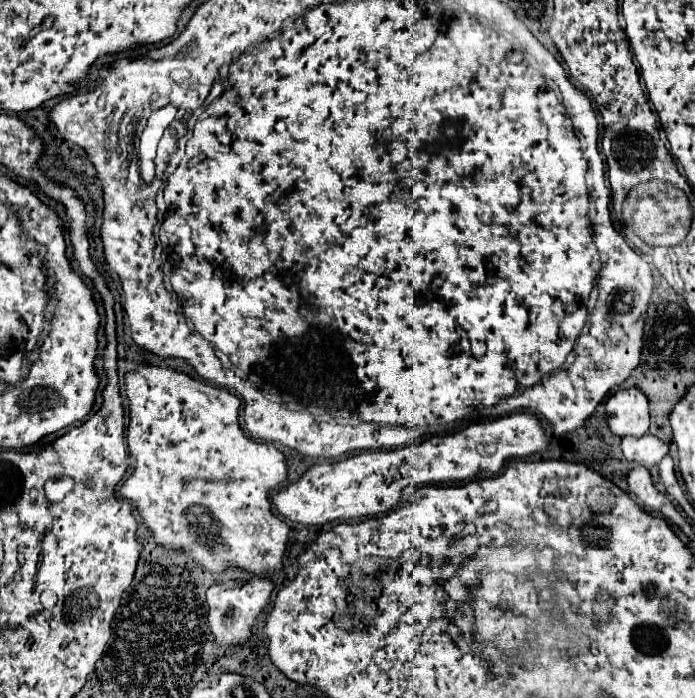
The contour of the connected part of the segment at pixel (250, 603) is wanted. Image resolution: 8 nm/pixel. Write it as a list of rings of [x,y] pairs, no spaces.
[[[253,576],[249,580],[229,580],[229,582],[219,582],[213,584],[207,590],[207,606],[209,606],[209,628],[215,636],[215,640],[221,646],[237,646],[249,640],[251,636],[251,628],[255,618],[259,616],[259,612],[267,606],[269,596],[273,592],[275,584],[271,578],[261,578],[261,576]]]

